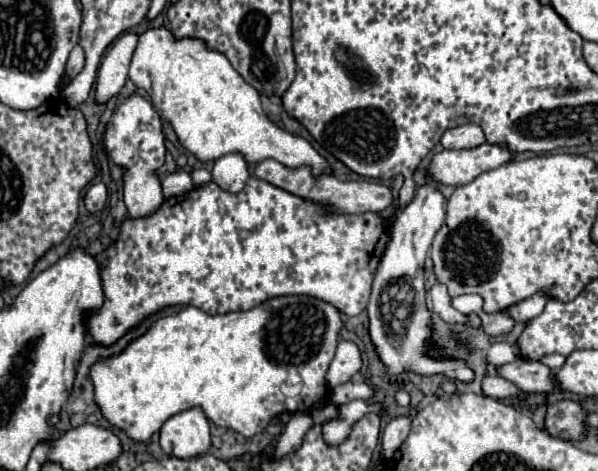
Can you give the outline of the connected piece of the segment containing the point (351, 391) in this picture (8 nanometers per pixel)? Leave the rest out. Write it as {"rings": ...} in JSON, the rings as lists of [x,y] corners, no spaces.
{"rings":[[[347,381],[339,387],[333,387],[331,391],[331,401],[333,403],[349,403],[353,399],[371,399],[375,395],[375,389],[369,385],[369,383],[353,383],[353,381]]]}

